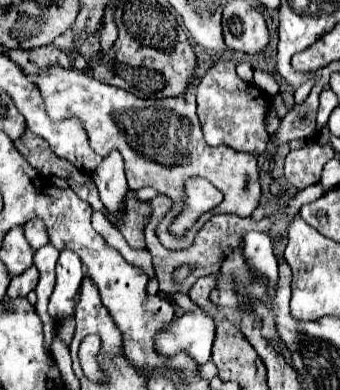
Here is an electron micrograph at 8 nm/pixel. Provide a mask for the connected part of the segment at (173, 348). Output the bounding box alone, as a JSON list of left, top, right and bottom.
[156,307,214,363]

